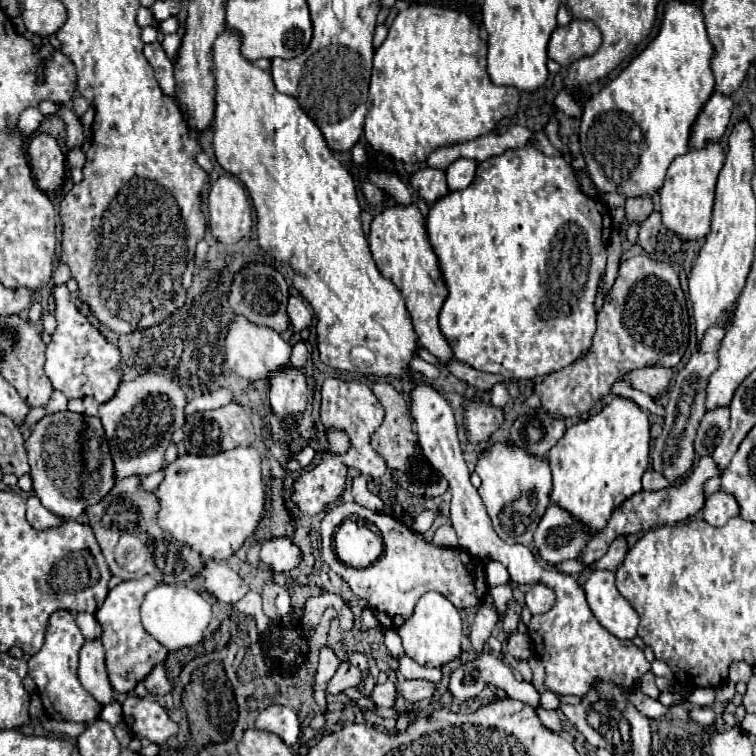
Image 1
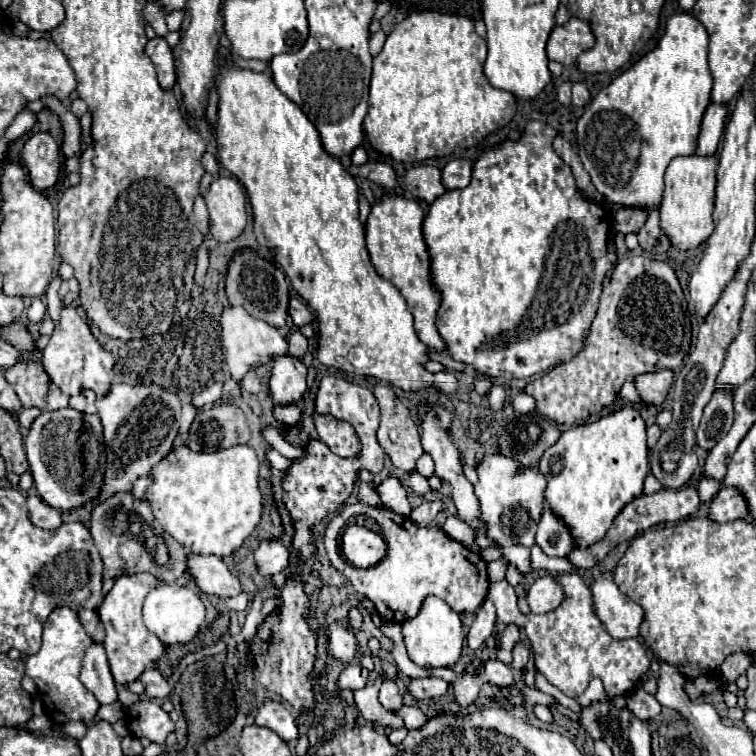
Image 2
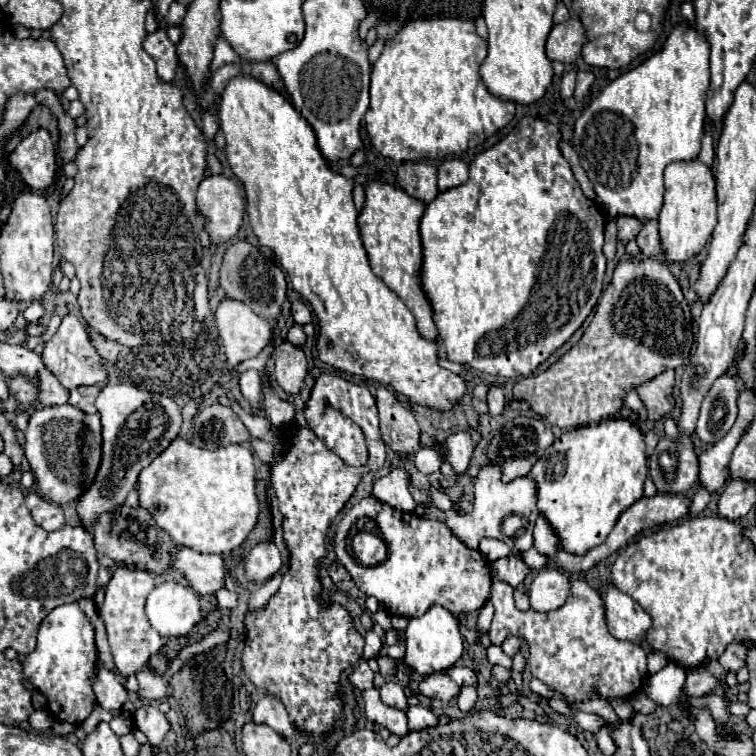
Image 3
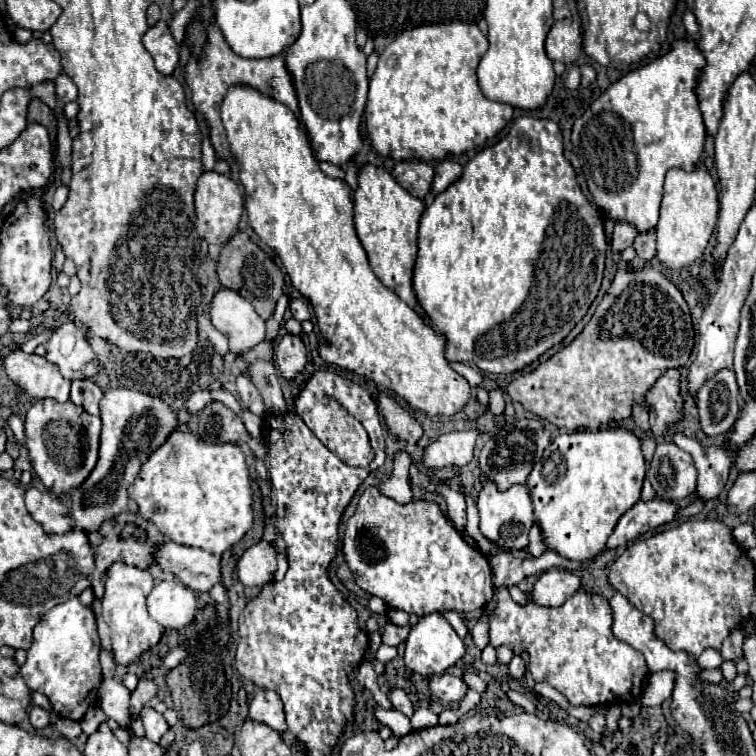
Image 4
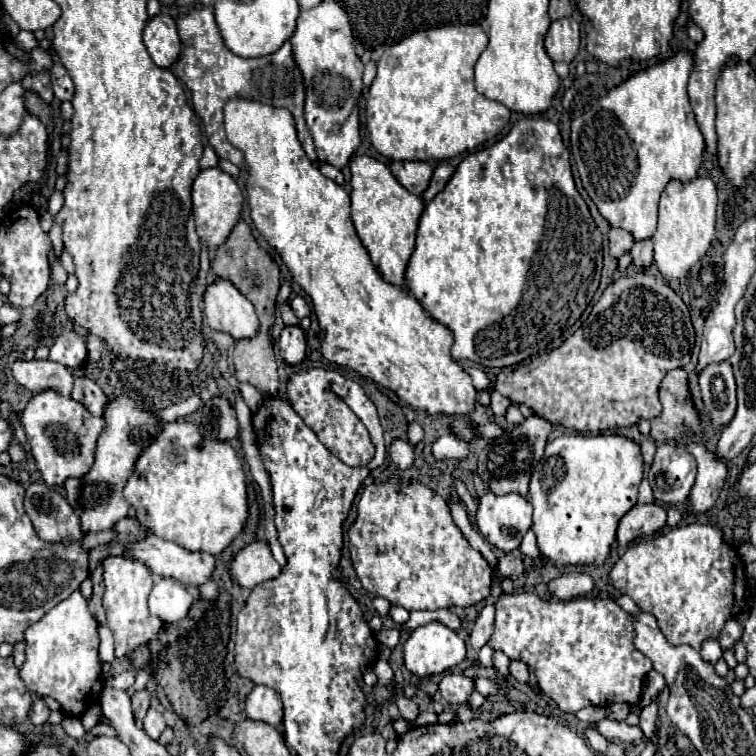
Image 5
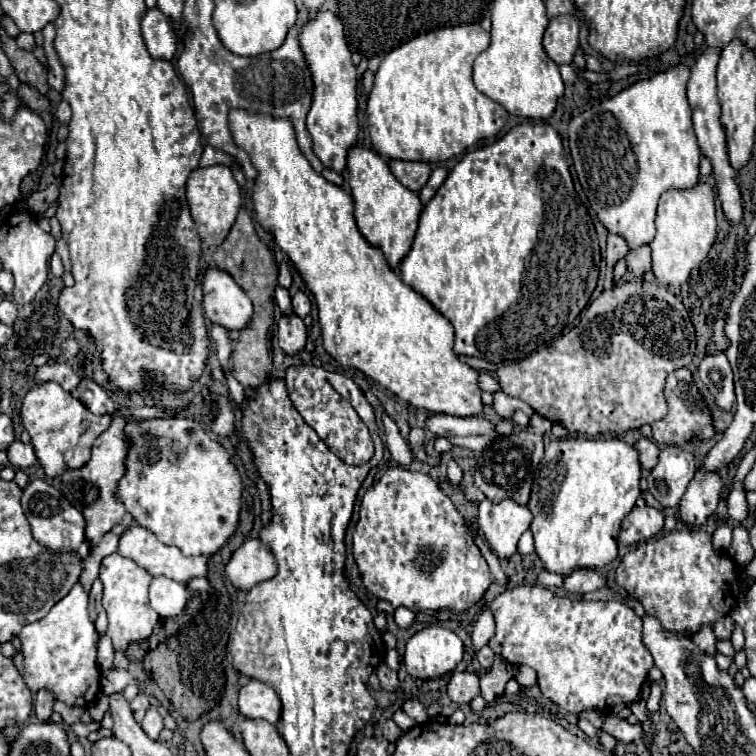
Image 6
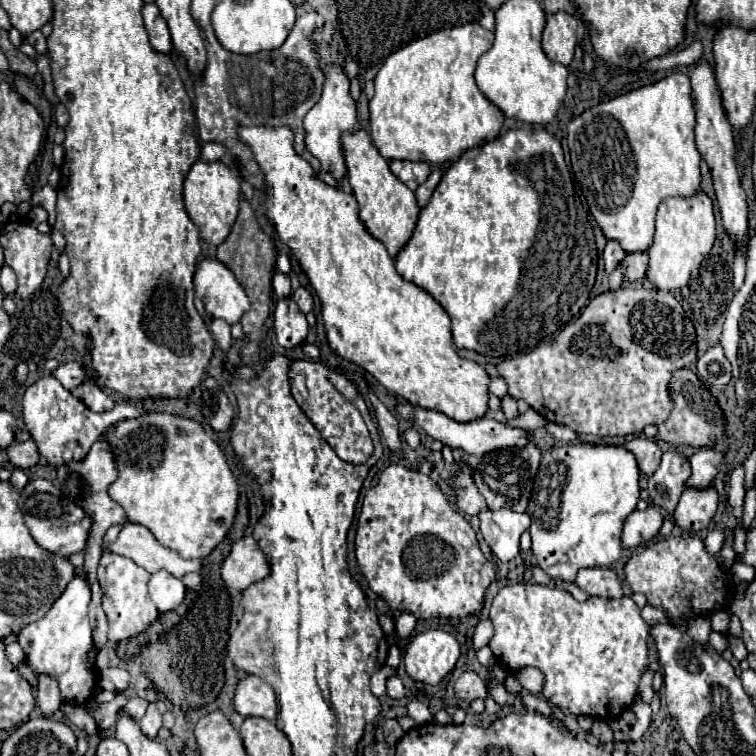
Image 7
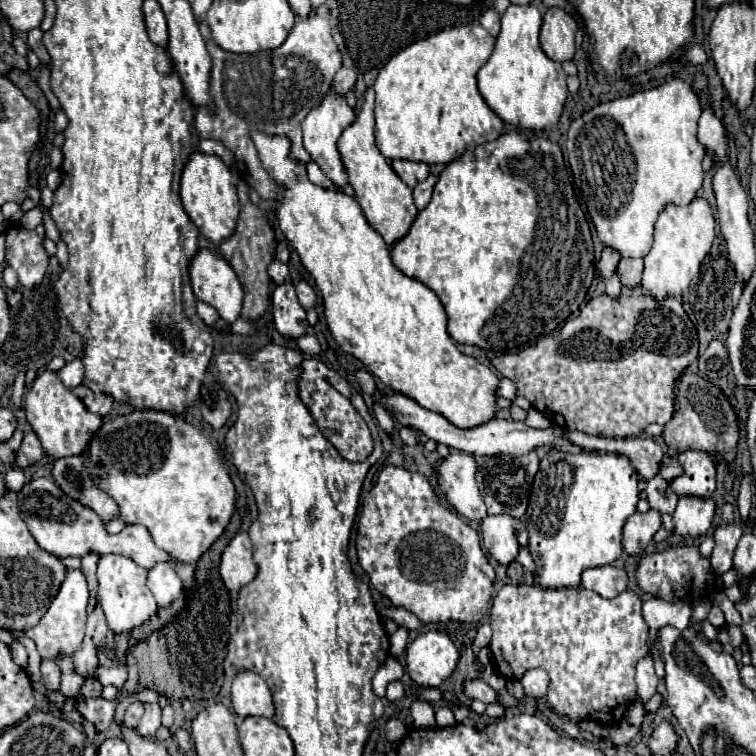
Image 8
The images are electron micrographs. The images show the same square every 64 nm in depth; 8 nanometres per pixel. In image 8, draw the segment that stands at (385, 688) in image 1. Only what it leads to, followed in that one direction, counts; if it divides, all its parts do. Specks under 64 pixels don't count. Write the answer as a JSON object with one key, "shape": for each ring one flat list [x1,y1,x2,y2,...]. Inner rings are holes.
{"shape":[[416,700,410,708,412,718,414,718,414,726,416,728,434,728,436,720,434,720,434,708,430,706,430,702,424,700]]}

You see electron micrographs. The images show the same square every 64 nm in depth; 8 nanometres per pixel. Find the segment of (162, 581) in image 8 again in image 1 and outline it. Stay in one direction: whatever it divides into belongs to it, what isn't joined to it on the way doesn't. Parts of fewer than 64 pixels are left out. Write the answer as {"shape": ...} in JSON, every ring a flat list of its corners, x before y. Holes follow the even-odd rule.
{"shape":[[158,584,154,590,146,594,142,602,142,626,168,650,198,644,204,638,204,630,210,624,210,618,212,618,210,604,202,598,202,594,180,584,176,586]]}

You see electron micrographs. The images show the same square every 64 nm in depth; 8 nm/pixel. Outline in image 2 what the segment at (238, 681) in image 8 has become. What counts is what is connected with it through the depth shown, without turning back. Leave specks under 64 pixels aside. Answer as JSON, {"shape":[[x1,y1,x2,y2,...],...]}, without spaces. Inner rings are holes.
{"shape":[[266,700,266,702,258,708,256,724,258,724,258,726,268,726,270,730,274,730,274,732,276,732,282,740,286,740,286,742,298,738,298,728,296,728,294,716,290,714,290,710,288,710,282,702]]}

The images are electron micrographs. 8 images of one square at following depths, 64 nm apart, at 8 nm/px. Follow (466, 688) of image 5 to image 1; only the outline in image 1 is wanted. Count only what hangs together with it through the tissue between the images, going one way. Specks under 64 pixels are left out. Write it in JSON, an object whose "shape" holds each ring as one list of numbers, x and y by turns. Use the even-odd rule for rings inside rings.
{"shape":[[404,680,402,684,398,684,398,692,408,702,418,702,418,700,434,696,436,682,430,682,430,680]]}

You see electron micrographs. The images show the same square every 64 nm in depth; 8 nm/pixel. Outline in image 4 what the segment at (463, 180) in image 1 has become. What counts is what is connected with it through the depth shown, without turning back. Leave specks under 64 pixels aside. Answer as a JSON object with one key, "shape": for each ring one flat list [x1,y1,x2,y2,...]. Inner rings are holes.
{"shape":[[442,160,436,166,436,174,434,174,434,182,432,182,432,192,424,198,424,202,428,204,432,200,432,196,444,192,454,180,458,180,462,176,462,166,454,160]]}

